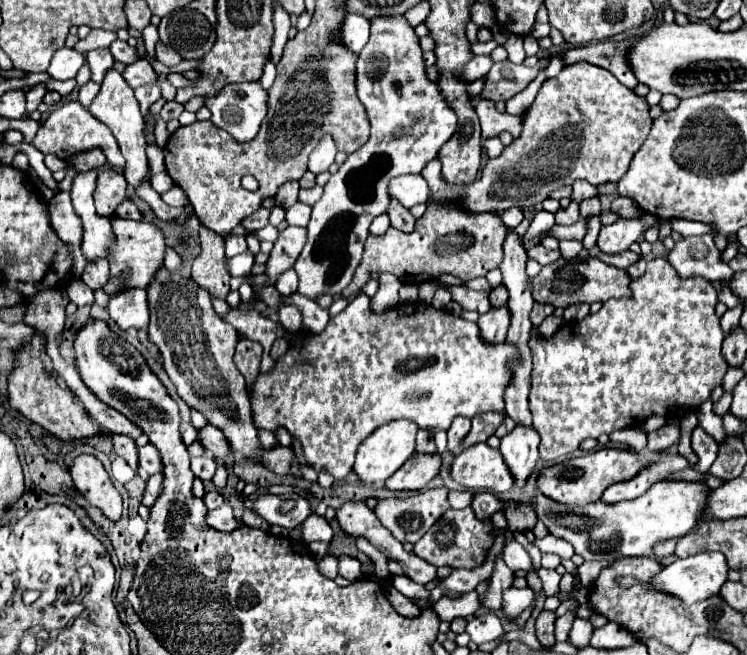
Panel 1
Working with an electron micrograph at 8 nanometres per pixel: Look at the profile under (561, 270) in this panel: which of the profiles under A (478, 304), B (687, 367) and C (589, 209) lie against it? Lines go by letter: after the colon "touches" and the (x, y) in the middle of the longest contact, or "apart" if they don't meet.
A: apart
B: touches (624, 297)
C: apart

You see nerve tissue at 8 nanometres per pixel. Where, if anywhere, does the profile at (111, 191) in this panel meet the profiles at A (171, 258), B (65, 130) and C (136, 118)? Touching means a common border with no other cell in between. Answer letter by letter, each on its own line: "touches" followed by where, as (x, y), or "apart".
A: apart
B: touches (114, 167)
C: touches (124, 176)

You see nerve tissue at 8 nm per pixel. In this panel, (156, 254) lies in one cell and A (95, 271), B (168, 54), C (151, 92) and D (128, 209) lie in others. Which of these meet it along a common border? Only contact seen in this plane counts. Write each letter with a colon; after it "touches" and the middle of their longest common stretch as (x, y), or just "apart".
A: touches (109, 273)
B: apart
C: apart
D: touches (129, 218)

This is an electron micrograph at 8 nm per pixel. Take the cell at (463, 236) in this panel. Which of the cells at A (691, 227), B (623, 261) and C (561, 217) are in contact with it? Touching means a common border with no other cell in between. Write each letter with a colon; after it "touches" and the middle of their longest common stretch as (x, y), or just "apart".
A: apart
B: apart
C: apart

